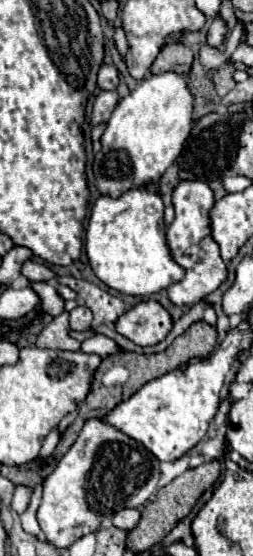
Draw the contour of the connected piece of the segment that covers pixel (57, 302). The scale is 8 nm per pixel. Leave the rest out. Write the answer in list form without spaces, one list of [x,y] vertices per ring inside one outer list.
[[[57,281],[53,282],[33,282],[31,288],[37,290],[37,294],[41,296],[41,308],[45,314],[49,316],[59,316],[63,312],[63,300],[55,290]]]

